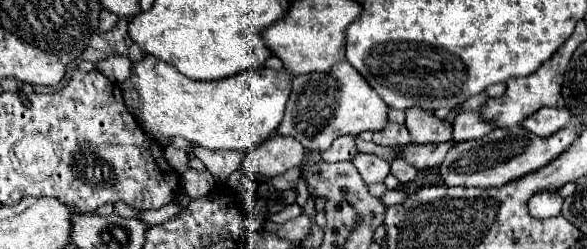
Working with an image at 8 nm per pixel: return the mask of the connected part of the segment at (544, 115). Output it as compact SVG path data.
M542 107L536 111L532 117L524 121L524 127L532 131L538 137L550 137L558 129L564 129L570 121L570 111L566 107L556 109L556 107Z

